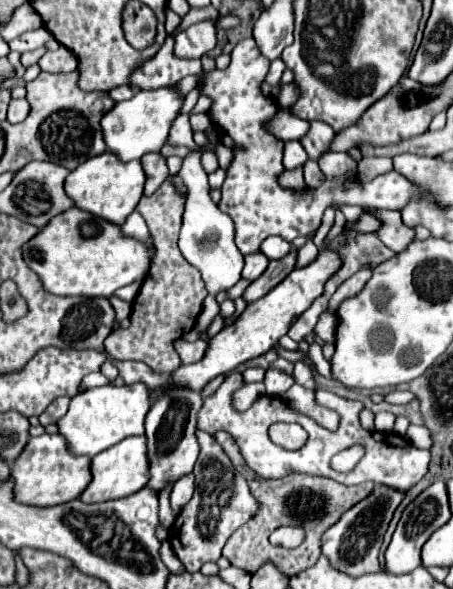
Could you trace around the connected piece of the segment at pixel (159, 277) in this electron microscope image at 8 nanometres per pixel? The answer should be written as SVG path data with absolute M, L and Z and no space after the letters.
M172 176L166 182L162 182L162 186L152 196L144 196L138 202L136 210L142 214L150 228L156 246L156 258L136 300L132 302L130 328L112 330L112 334L104 342L106 352L112 358L144 362L158 374L170 374L180 366L180 356L176 354L172 344L196 326L196 318L206 298L206 286L198 270L194 270L194 266L190 266L178 250L184 202L186 198L182 192L178 192L176 184L172 182Z

